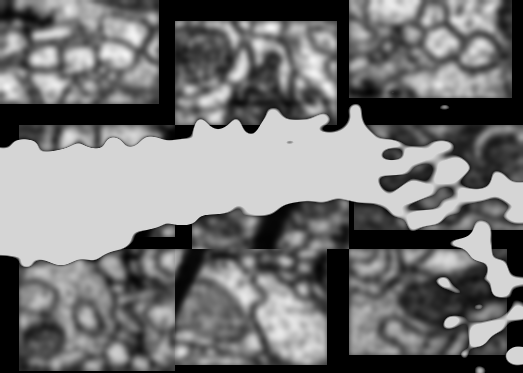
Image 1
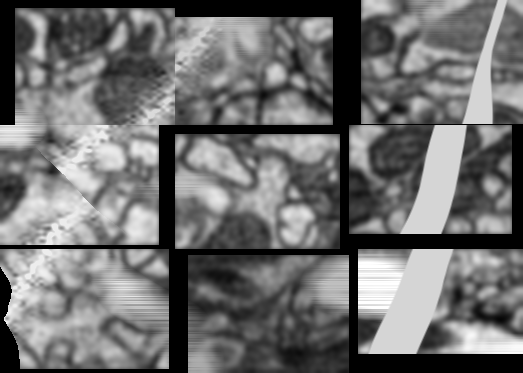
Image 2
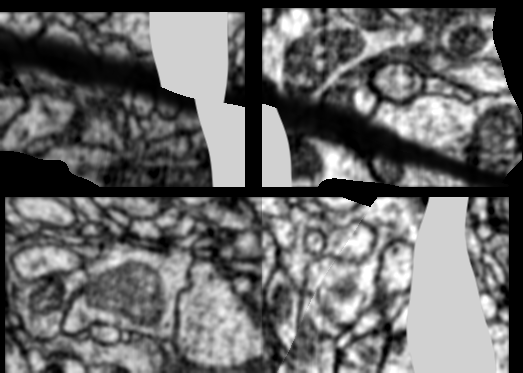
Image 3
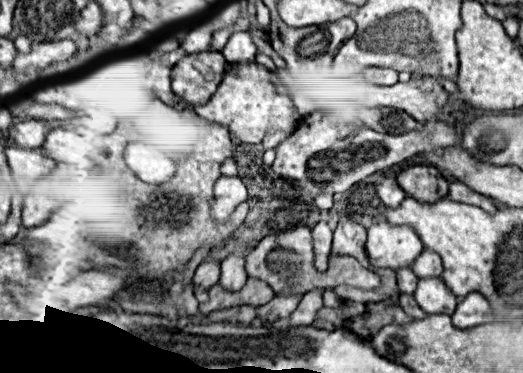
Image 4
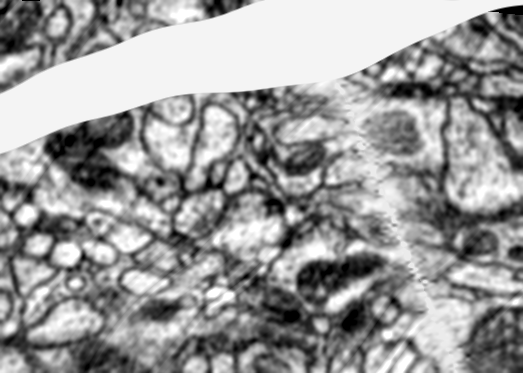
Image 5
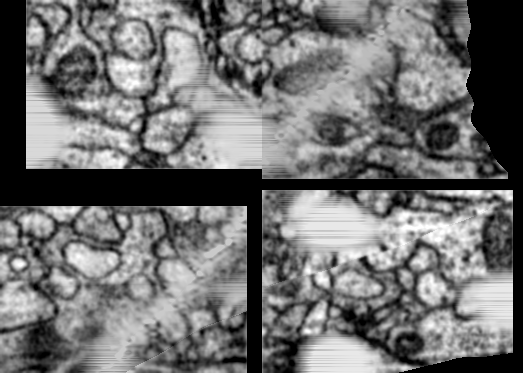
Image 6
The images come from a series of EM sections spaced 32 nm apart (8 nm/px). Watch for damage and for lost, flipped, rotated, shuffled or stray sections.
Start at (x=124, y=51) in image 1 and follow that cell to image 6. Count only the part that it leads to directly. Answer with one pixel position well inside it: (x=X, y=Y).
(x=34, y=223)

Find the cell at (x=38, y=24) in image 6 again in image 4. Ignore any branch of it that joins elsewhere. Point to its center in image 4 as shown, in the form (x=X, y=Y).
(x=90, y=21)

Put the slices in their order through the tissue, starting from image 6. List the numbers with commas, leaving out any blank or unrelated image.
6, 5, 4, 3, 2, 1

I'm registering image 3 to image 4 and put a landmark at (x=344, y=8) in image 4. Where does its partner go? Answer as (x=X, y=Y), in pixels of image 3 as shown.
(x=77, y=260)

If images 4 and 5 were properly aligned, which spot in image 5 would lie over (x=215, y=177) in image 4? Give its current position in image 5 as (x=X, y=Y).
(x=206, y=287)

